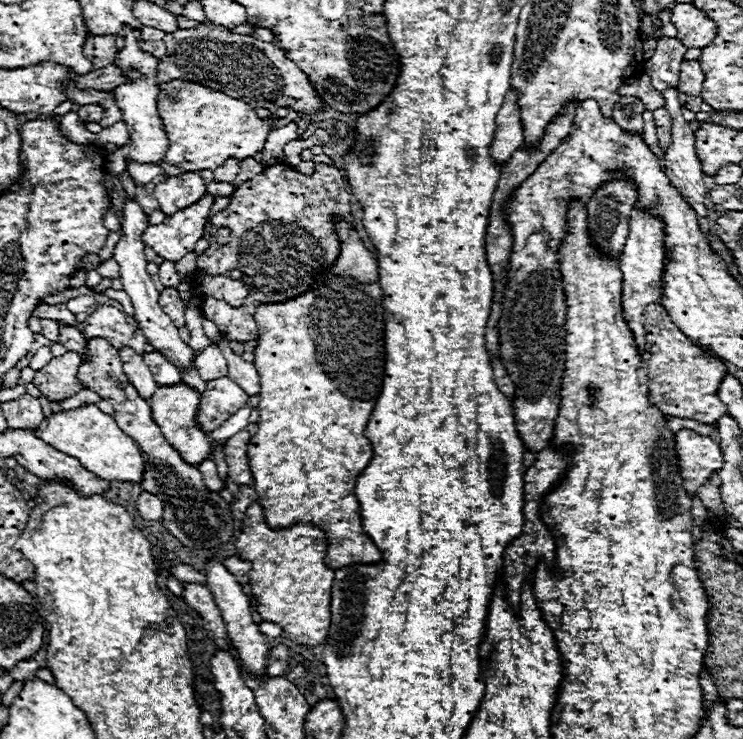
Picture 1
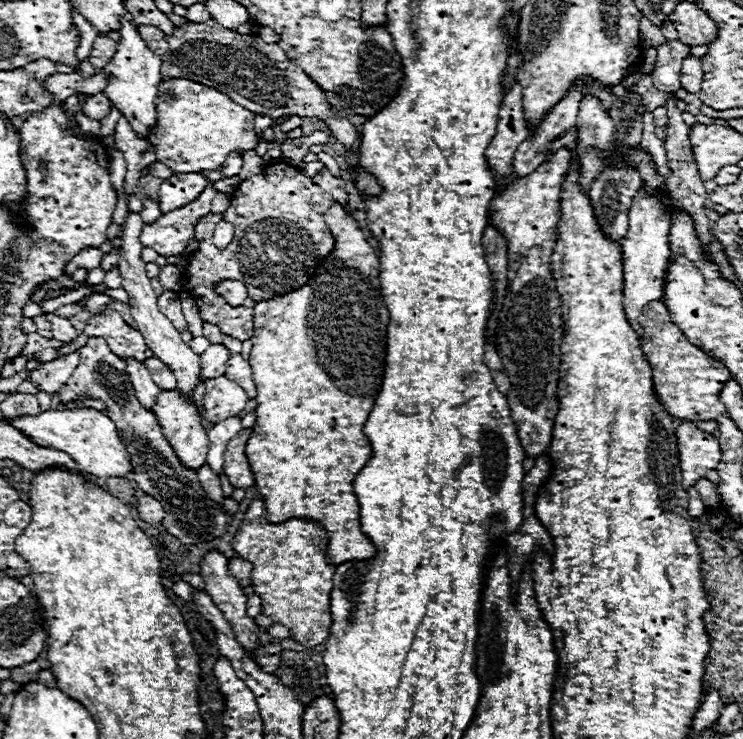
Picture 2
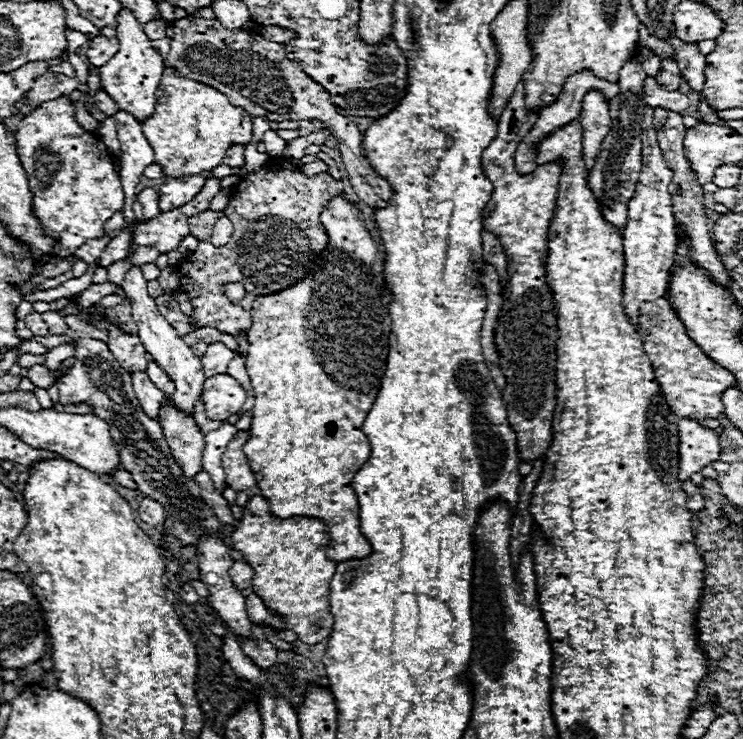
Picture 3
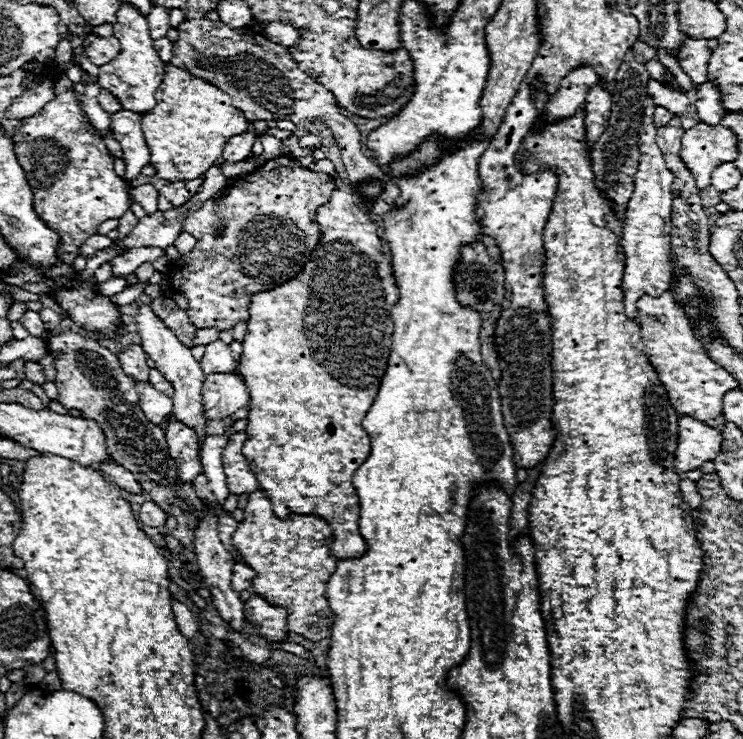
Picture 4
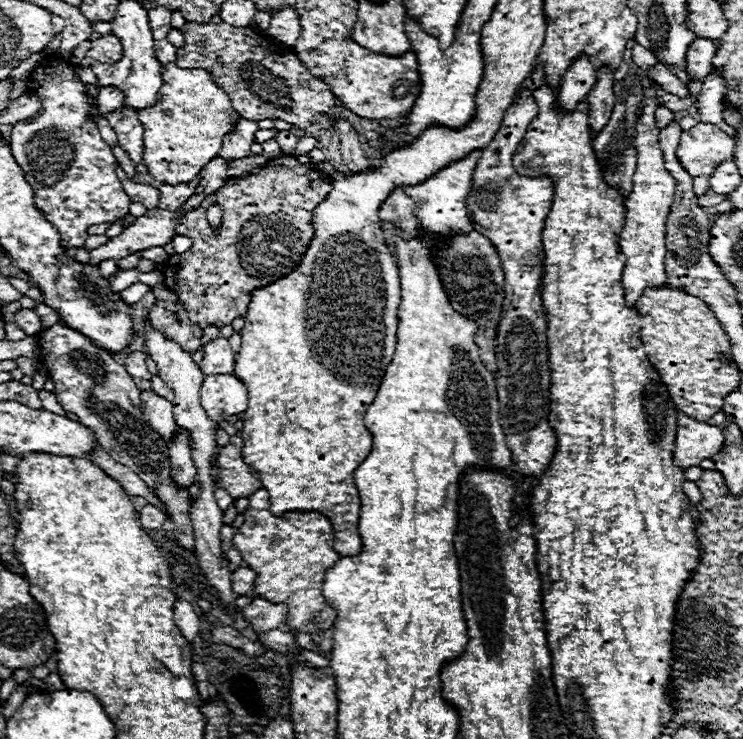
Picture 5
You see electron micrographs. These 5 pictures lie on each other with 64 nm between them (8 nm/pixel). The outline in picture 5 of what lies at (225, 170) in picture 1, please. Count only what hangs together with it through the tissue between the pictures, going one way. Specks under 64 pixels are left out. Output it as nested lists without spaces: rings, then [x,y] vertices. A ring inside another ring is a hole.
[[[240,118],[240,122],[236,124],[236,130],[224,136],[224,146],[222,146],[220,156],[226,160],[242,160],[250,156],[250,146],[254,144],[256,130],[260,130],[258,122]]]

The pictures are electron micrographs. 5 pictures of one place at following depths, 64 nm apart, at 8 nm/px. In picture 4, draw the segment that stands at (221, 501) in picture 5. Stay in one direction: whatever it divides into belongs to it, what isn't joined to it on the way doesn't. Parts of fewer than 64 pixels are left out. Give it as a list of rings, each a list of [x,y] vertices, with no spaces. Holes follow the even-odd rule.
[[[230,434],[206,436],[204,448],[202,448],[202,468],[204,468],[204,474],[210,480],[214,496],[220,502],[224,502],[228,498],[228,494],[230,494],[228,488],[226,488],[226,474],[224,474],[222,460],[220,460],[222,458],[222,450],[228,444],[228,438],[230,438]]]

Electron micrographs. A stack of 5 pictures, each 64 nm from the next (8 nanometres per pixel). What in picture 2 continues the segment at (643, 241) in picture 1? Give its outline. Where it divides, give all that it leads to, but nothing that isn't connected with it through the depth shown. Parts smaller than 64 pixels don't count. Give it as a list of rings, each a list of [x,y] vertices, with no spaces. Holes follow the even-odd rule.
[[[640,188],[638,196],[634,198],[630,212],[630,228],[622,242],[622,268],[624,268],[624,314],[638,336],[644,334],[638,316],[642,308],[664,296],[664,276],[668,270],[670,248],[668,248],[668,234],[670,234],[670,214],[662,210],[662,202],[654,196],[646,196],[644,188]]]

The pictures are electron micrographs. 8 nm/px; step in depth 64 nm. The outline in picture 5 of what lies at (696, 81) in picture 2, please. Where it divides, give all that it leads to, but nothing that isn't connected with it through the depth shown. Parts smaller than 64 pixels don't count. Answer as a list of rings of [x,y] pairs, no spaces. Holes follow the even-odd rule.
[[[696,38],[686,52],[686,72],[696,80],[704,80],[712,70],[712,58],[716,54],[716,46],[712,40]]]

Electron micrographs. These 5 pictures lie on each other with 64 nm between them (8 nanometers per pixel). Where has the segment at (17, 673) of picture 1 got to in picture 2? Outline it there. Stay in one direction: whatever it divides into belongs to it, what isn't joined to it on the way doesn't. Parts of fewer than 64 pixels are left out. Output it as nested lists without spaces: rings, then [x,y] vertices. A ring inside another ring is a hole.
[[[30,662],[30,664],[24,664],[20,668],[12,668],[12,680],[14,682],[20,682],[20,684],[28,684],[28,682],[34,682],[36,680],[36,674],[40,672],[40,666],[36,662]]]

